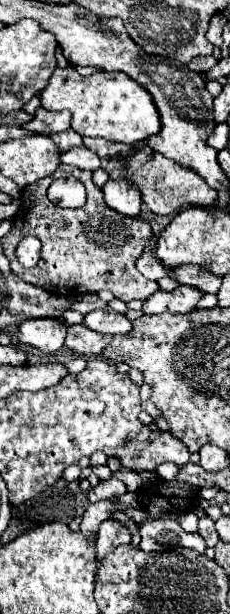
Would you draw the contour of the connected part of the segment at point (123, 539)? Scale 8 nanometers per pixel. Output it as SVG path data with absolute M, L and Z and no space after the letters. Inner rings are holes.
M106 520L100 526L100 534L96 540L96 556L102 558L106 556L112 548L120 544L130 544L130 532L126 526L122 526L116 520Z

